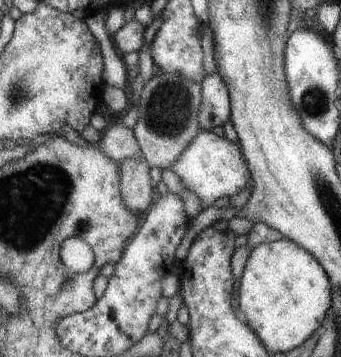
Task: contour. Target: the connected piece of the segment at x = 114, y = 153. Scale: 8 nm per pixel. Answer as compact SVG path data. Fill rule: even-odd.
M120 120L109 128L103 140L100 140L98 148L119 166L125 159L136 157L142 159L139 143L135 138L133 130L121 126Z

